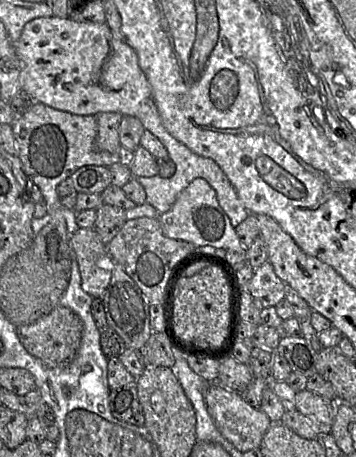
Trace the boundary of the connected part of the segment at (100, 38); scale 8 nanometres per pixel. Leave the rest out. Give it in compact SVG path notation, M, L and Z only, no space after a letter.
M39 17L23 27L16 43L16 52L22 63L22 86L35 102L76 115L98 115L103 112L136 116L141 106L152 99L148 79L139 65L135 50L111 33L108 25L76 22L70 18Z

